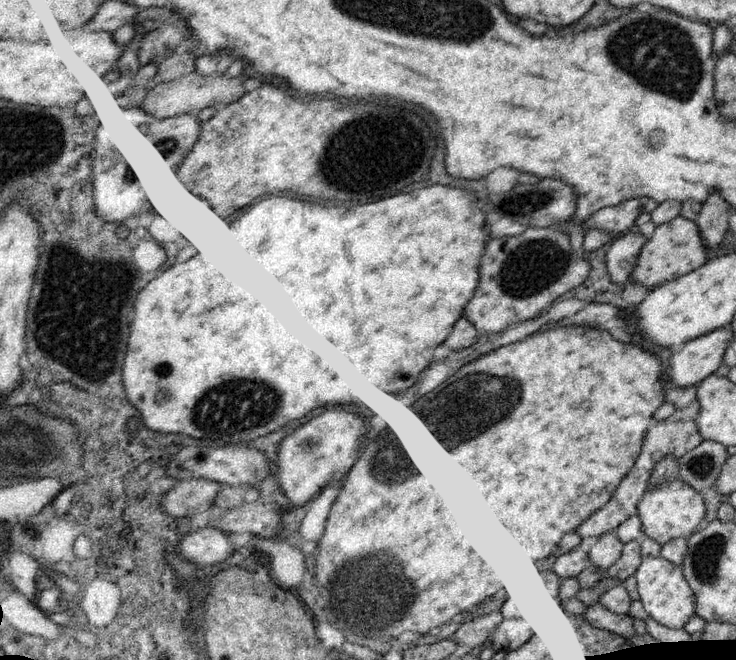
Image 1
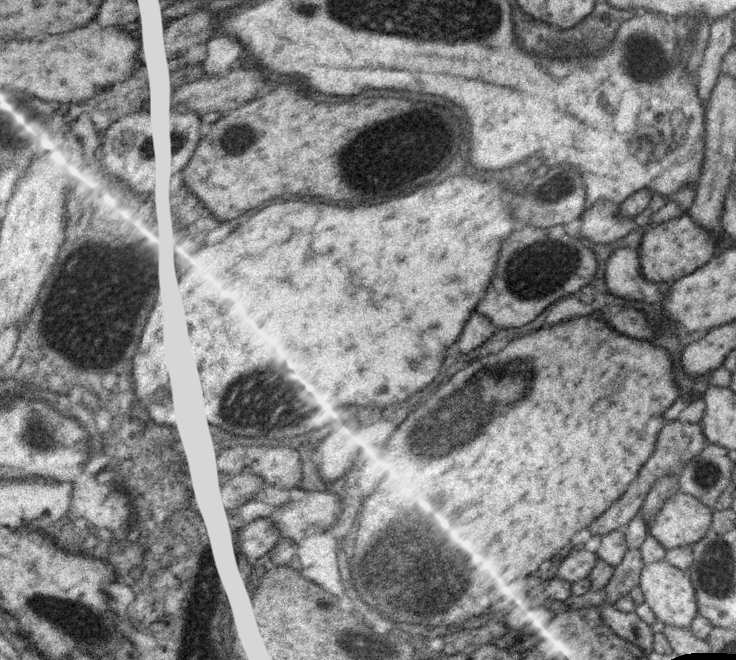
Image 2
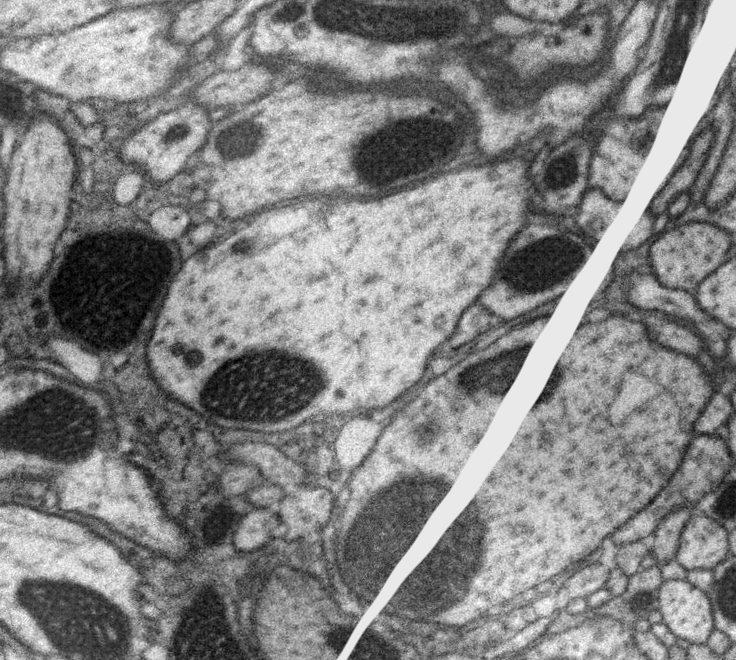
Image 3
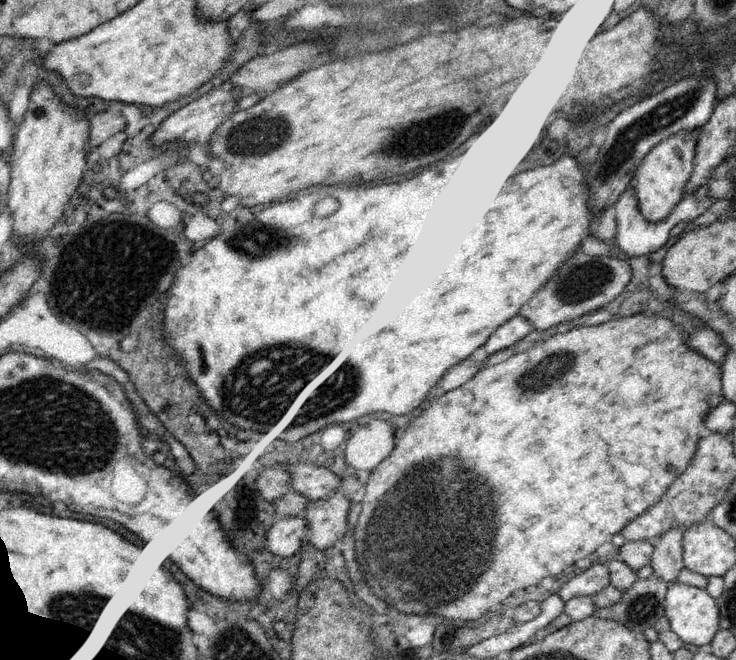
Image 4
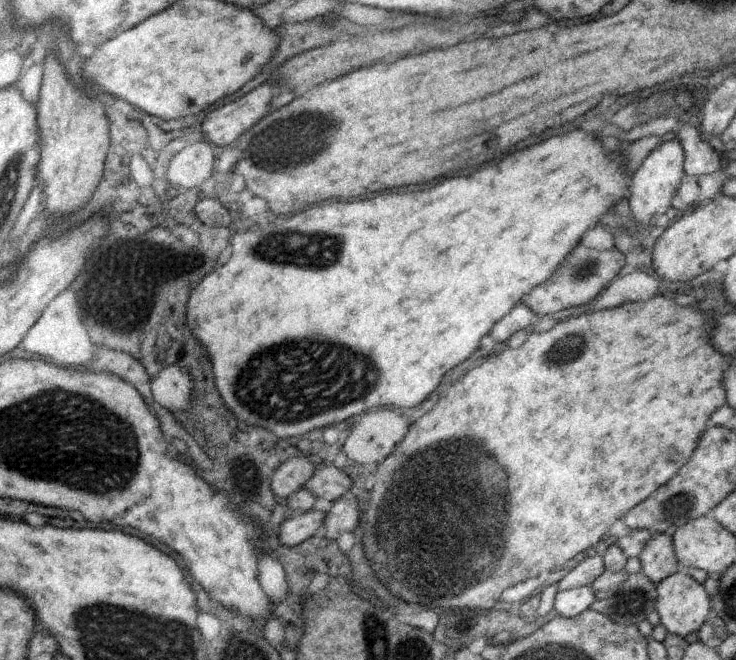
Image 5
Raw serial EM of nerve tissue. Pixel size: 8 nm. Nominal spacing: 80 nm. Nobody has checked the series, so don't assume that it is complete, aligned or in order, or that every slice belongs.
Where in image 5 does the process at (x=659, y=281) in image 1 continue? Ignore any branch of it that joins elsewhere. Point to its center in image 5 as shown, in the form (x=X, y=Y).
(x=714, y=233)

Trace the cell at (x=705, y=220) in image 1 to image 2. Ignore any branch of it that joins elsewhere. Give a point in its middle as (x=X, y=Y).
(x=725, y=120)

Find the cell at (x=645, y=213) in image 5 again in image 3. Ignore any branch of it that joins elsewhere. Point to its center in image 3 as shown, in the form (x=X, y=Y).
(x=628, y=149)

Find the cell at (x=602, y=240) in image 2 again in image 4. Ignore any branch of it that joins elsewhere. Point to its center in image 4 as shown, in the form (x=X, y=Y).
(x=637, y=237)

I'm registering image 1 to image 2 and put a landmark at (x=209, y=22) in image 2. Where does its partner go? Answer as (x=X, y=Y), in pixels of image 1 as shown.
(x=218, y=14)

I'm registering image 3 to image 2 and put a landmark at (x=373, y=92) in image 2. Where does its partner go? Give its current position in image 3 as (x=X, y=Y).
(x=351, y=97)

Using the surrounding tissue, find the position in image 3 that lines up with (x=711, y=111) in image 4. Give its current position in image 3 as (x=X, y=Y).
(x=715, y=111)

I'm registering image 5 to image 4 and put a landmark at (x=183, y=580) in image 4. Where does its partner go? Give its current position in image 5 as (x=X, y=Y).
(x=174, y=573)

